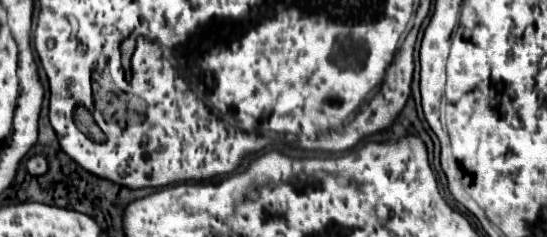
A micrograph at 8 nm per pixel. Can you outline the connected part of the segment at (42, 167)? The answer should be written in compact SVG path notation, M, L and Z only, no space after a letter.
M32 156L32 158L26 162L26 170L28 170L28 174L32 174L32 176L40 176L40 174L44 174L44 172L48 170L48 162L46 162L44 156Z

